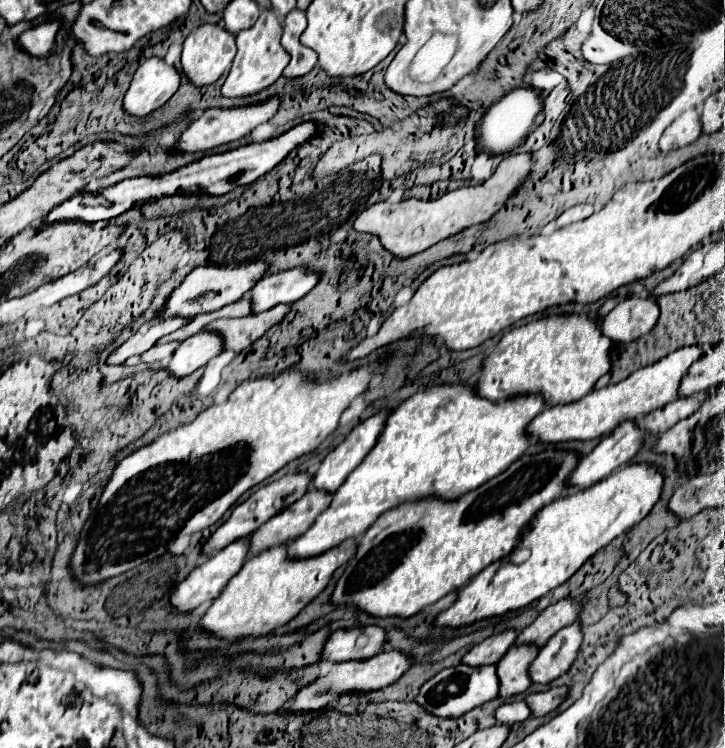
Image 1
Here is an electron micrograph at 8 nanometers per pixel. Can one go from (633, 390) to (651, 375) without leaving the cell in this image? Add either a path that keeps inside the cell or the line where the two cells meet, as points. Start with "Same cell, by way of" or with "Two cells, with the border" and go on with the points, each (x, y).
Same cell, by way of (641, 381)

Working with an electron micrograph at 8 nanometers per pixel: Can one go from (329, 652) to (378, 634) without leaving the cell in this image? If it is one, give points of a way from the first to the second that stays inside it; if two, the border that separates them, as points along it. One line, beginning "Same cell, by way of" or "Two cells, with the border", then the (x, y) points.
Same cell, by way of (366, 650)

